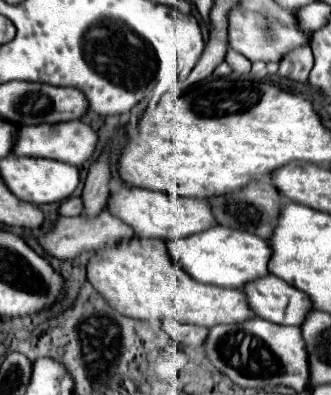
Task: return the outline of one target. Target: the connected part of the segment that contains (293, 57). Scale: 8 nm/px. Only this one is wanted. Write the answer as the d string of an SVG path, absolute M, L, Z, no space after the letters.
M308 46L292 48L292 52L284 54L280 60L280 70L278 74L296 82L306 82L310 70L312 70L312 50Z

